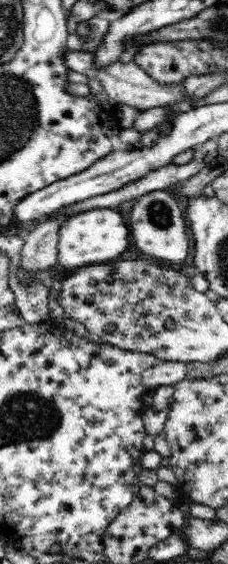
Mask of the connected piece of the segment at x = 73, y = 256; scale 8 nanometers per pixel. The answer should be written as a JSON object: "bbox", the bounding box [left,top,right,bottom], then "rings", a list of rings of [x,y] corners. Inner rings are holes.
{"bbox":[58,207,133,268],"rings":[[[99,207],[69,217],[60,227],[58,239],[58,262],[66,268],[85,267],[117,260],[129,247],[133,247],[130,227],[123,215],[113,208]]]}

